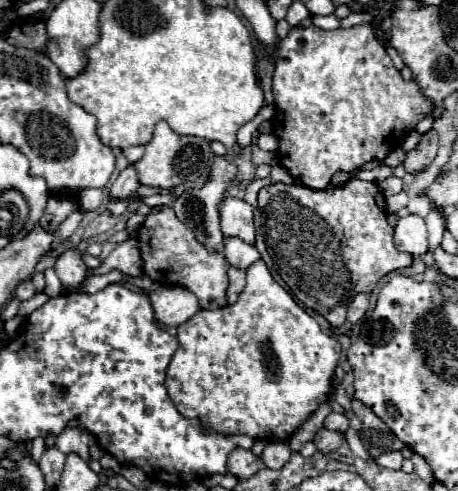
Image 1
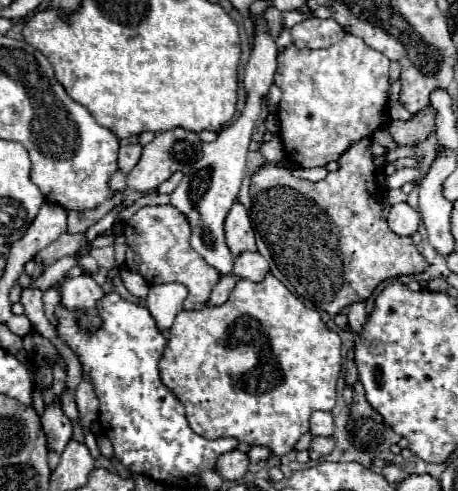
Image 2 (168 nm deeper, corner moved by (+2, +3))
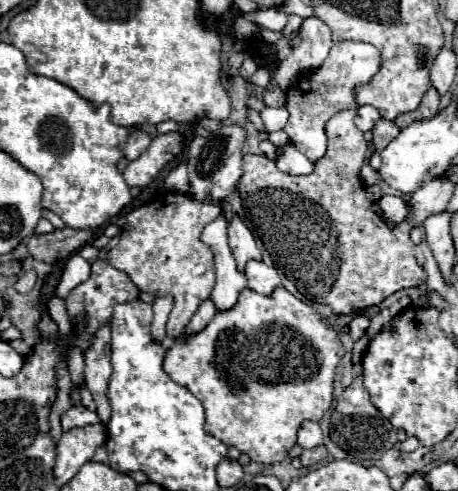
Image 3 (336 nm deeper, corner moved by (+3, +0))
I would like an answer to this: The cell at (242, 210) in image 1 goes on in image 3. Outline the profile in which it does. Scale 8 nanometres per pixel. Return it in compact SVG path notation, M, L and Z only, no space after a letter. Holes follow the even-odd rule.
M234 216L228 224L228 244L236 258L238 270L244 270L248 260L262 260L262 252L258 250L252 232L246 228L240 216Z

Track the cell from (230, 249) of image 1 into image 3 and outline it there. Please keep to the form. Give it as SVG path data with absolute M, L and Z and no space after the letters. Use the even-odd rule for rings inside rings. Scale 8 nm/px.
M250 260L244 270L248 278L248 288L258 294L272 294L274 288L280 286L280 278L274 266L266 266L260 260Z

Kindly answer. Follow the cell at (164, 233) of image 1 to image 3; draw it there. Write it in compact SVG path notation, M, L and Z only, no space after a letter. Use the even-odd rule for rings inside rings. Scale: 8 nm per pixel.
M166 194L150 204L144 204L128 212L128 222L122 228L120 242L108 252L108 262L126 272L130 280L152 296L174 296L174 310L170 312L166 330L170 338L184 332L186 324L198 310L198 306L210 298L214 288L214 262L210 248L200 242L200 232L206 222L220 214L218 206L202 204L184 194Z

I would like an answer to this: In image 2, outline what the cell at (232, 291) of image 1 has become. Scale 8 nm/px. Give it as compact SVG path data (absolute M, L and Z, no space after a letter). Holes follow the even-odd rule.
M229 275L229 277L221 277L219 283L213 287L211 291L211 297L207 301L207 307L217 307L217 305L223 305L229 297L229 293L233 291L235 287L235 275Z

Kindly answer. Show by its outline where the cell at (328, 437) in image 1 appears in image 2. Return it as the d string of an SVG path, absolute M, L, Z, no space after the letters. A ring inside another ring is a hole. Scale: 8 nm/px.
M315 437L315 439L311 441L311 447L309 447L309 457L311 457L311 461L317 461L319 457L331 453L333 447L335 447L333 437Z

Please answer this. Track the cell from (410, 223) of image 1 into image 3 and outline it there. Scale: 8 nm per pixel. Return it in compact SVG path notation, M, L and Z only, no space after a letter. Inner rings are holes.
M382 196L378 200L378 204L380 204L380 210L382 210L384 218L390 220L392 224L404 222L408 218L408 204L398 196Z

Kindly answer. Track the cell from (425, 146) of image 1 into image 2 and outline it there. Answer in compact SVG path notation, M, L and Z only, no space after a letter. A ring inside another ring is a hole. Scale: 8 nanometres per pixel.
M421 109L409 121L393 121L387 125L387 129L399 145L415 145L427 139L427 135L435 129L435 109Z

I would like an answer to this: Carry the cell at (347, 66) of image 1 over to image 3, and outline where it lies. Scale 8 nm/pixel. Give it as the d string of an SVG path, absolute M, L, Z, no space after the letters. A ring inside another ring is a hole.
M352 40L336 42L320 68L312 70L308 76L296 80L288 88L286 110L290 112L290 118L288 118L288 124L284 126L284 132L288 134L290 142L310 162L318 162L324 156L324 152L328 150L328 136L324 132L326 122L336 112L360 108L360 104L356 104L354 88L358 84L368 84L368 80L372 80L372 76L380 70L380 66L382 66L380 52L372 44L352 42Z

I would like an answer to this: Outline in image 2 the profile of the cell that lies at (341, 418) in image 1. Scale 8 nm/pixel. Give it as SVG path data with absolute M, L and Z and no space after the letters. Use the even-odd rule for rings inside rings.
M315 411L309 419L309 425L311 425L309 433L313 437L319 437L319 435L331 437L333 435L333 417L327 411Z

